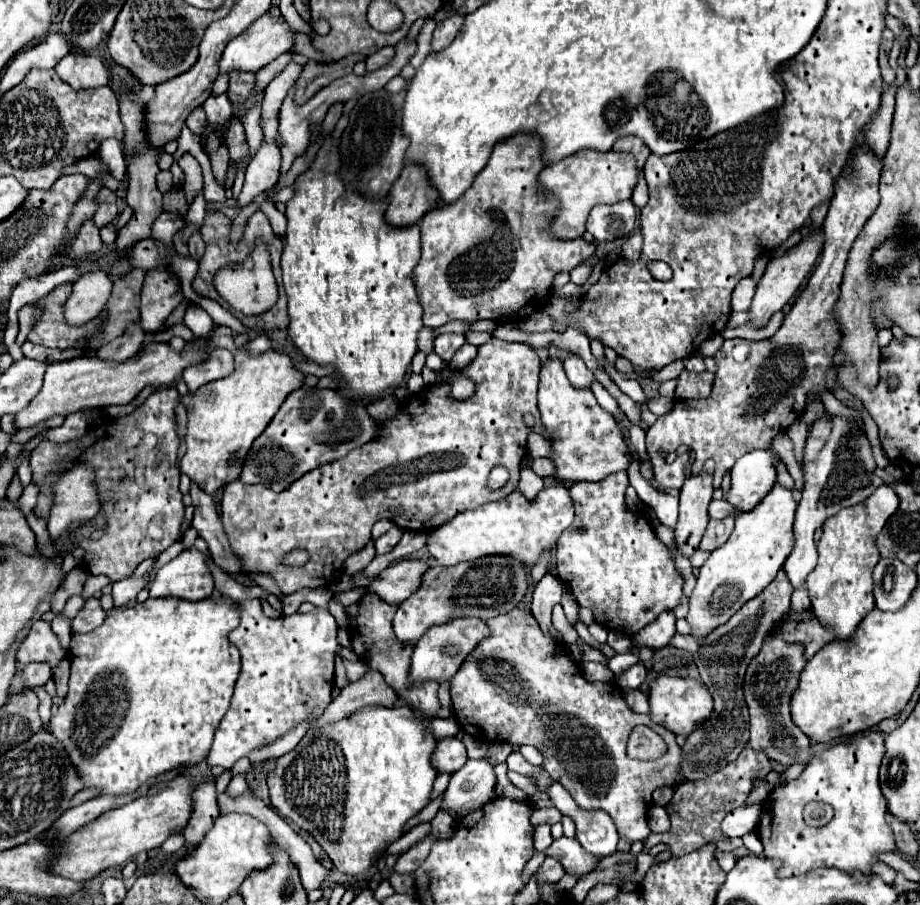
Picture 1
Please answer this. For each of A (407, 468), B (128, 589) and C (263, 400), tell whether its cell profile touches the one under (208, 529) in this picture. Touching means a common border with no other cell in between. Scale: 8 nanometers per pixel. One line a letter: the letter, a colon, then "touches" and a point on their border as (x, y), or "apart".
A: touches (229, 544)
B: apart
C: touches (201, 488)

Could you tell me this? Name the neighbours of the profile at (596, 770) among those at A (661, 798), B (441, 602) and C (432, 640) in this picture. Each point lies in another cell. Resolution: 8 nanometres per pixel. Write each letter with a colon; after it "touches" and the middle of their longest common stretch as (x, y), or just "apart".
A: touches (658, 788)
B: touches (501, 614)
C: touches (472, 650)

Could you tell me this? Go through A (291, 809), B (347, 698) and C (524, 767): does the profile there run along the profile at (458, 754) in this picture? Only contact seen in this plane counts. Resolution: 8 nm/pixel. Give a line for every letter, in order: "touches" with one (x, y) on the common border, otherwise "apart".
A: touches (430, 758)
B: apart
C: apart

